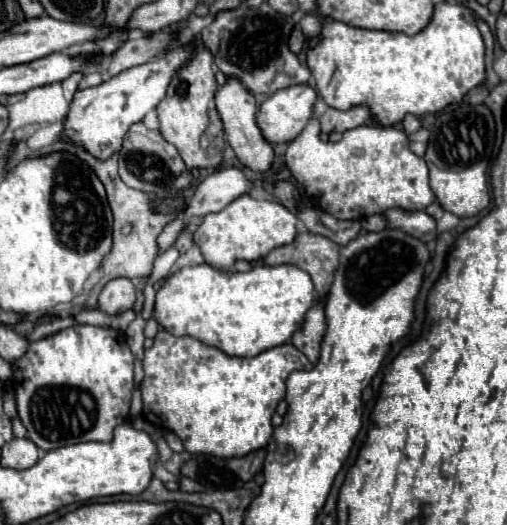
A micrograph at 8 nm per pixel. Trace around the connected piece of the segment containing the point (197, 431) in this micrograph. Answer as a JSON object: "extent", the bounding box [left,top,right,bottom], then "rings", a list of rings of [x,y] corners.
{"extent":[141,331,313,457],"rings":[[[159,331],[155,335],[155,343],[145,351],[143,369],[145,379],[141,383],[143,395],[143,415],[149,423],[161,429],[173,431],[185,445],[189,453],[205,453],[213,457],[245,457],[251,451],[263,449],[273,439],[273,423],[271,417],[277,409],[277,403],[285,399],[285,383],[291,371],[295,369],[311,369],[313,365],[301,351],[297,351],[291,343],[267,349],[253,359],[229,357],[221,349],[205,345],[189,335],[175,337],[167,331]]]}

